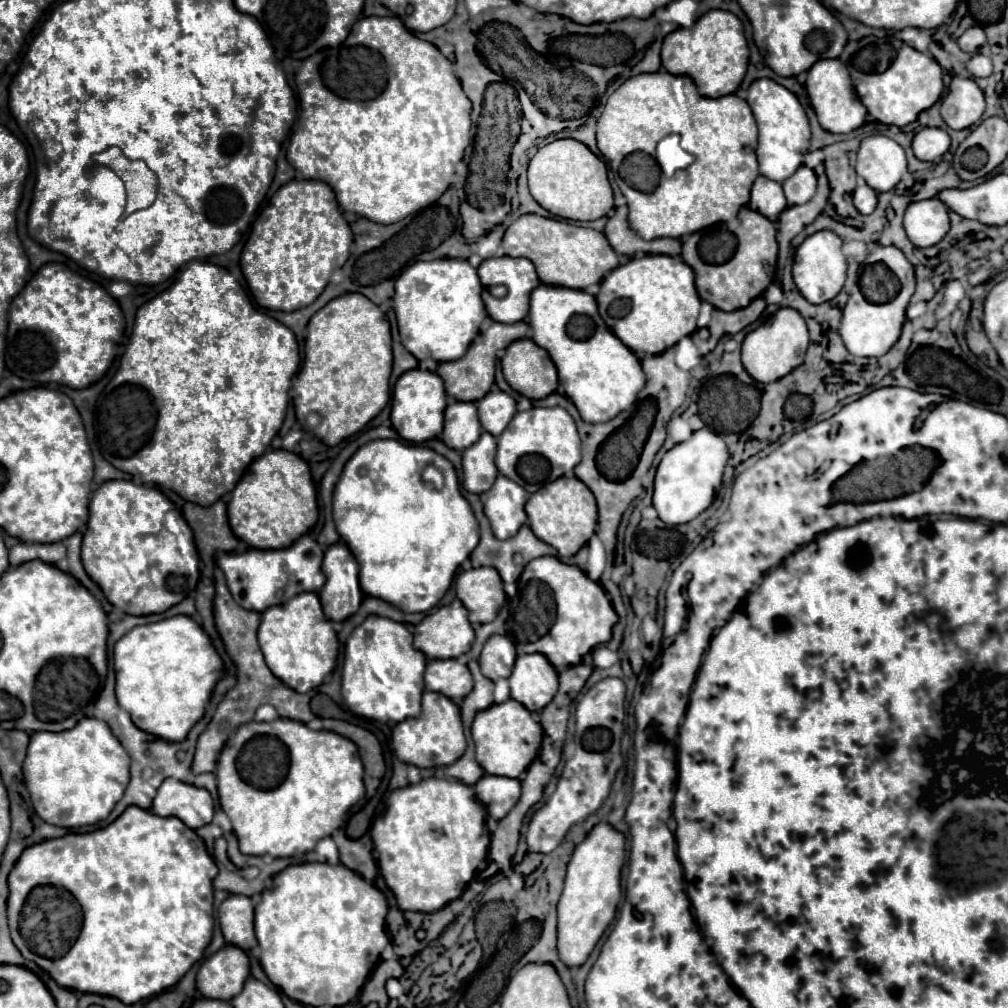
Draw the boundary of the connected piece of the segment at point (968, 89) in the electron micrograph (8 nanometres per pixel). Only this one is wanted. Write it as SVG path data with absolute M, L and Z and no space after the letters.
M954 76L948 94L942 98L940 114L948 128L964 130L980 120L984 114L984 92L970 78Z

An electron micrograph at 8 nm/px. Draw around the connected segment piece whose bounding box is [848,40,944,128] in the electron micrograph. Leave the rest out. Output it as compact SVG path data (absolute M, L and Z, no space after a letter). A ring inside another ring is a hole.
M900 40L896 46L896 58L886 72L866 74L866 72L856 70L852 65L848 66L848 70L852 76L854 88L860 96L860 102L866 106L868 122L896 124L902 128L914 122L922 110L928 110L930 106L934 106L944 88L940 64L932 56L918 52Z

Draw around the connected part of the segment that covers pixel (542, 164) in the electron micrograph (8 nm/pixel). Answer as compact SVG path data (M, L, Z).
M554 140L540 148L528 166L528 188L542 208L568 220L596 220L614 206L606 164L578 140Z

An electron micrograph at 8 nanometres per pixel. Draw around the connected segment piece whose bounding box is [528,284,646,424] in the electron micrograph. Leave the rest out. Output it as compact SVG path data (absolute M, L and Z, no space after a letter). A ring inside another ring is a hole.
M540 284L530 298L530 328L532 340L544 348L558 370L557 393L570 398L584 422L608 422L614 416L618 416L624 410L632 410L638 404L638 394L642 392L646 384L646 376L642 372L640 360L610 332L610 328L604 324L604 320L598 314L598 306L594 296L590 296L584 290L572 290L562 286L544 286Z

